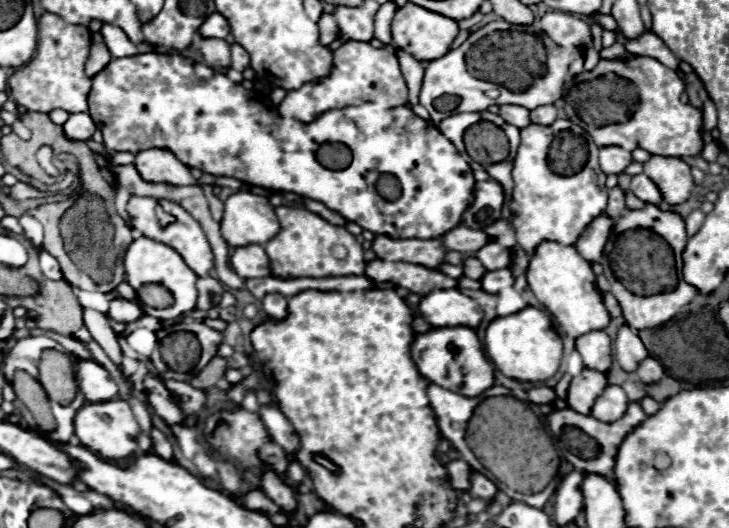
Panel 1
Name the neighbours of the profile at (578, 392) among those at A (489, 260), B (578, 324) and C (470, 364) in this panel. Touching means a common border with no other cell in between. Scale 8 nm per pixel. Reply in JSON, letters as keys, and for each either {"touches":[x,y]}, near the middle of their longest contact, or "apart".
{"A":"apart","B":"apart","C":"apart"}

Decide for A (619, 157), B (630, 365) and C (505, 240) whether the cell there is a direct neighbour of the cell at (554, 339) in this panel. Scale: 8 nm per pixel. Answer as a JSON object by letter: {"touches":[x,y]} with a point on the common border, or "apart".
{"A":"apart","B":"apart","C":"apart"}

